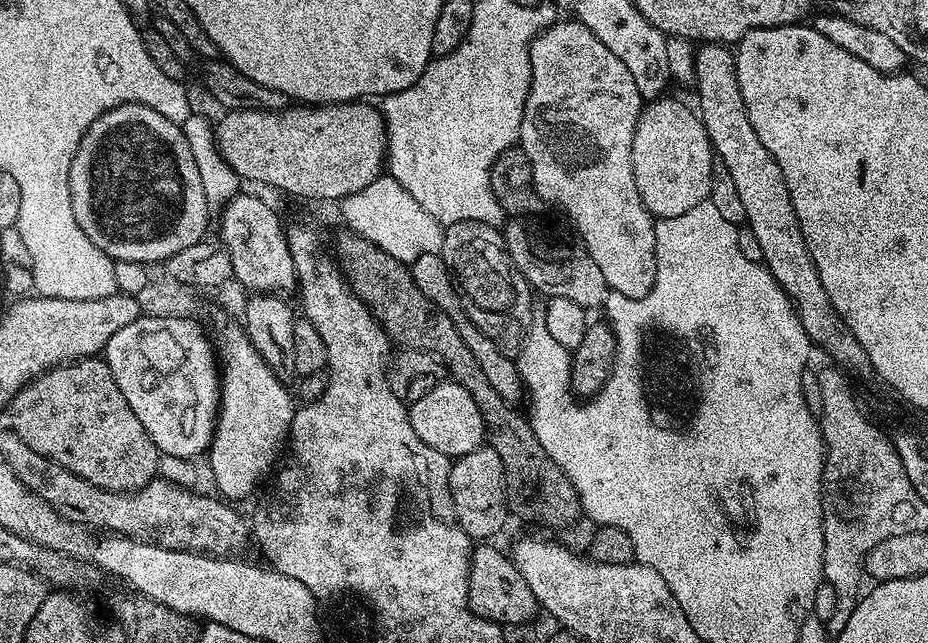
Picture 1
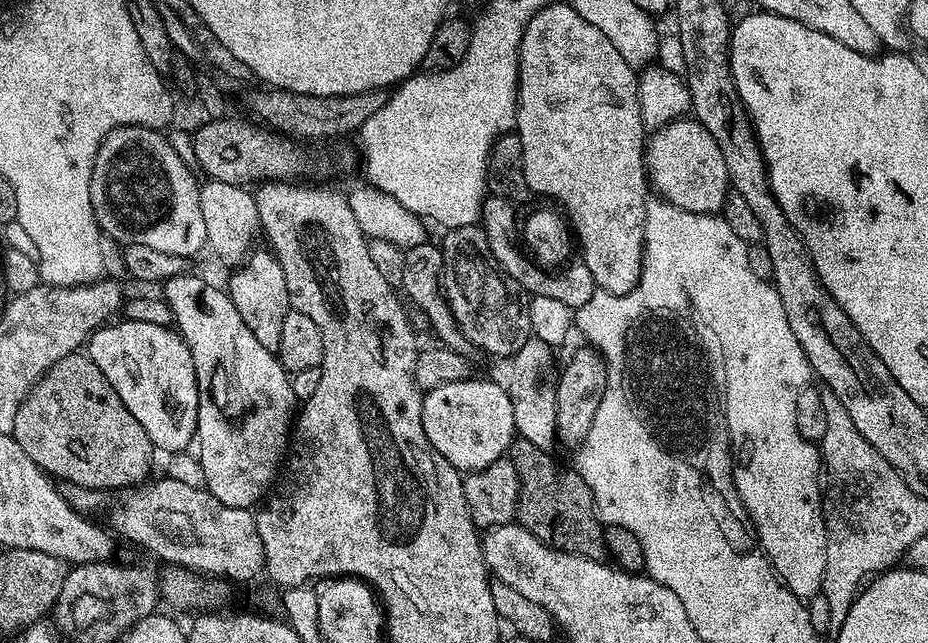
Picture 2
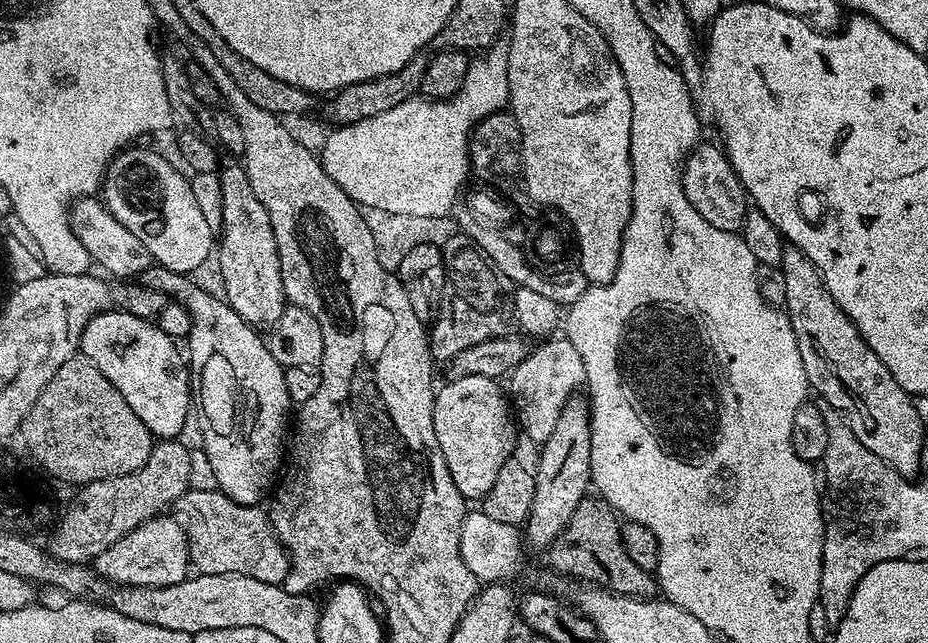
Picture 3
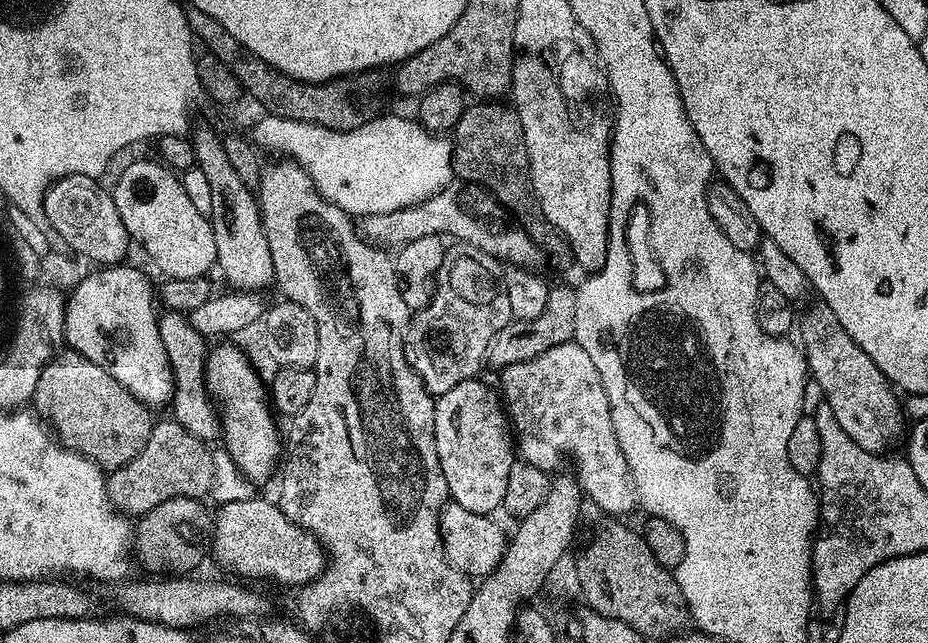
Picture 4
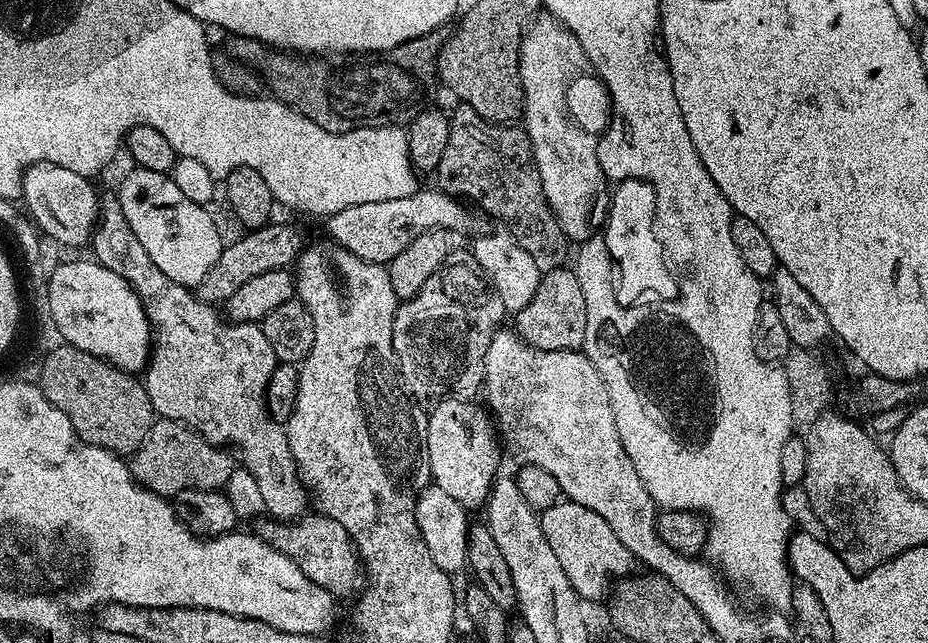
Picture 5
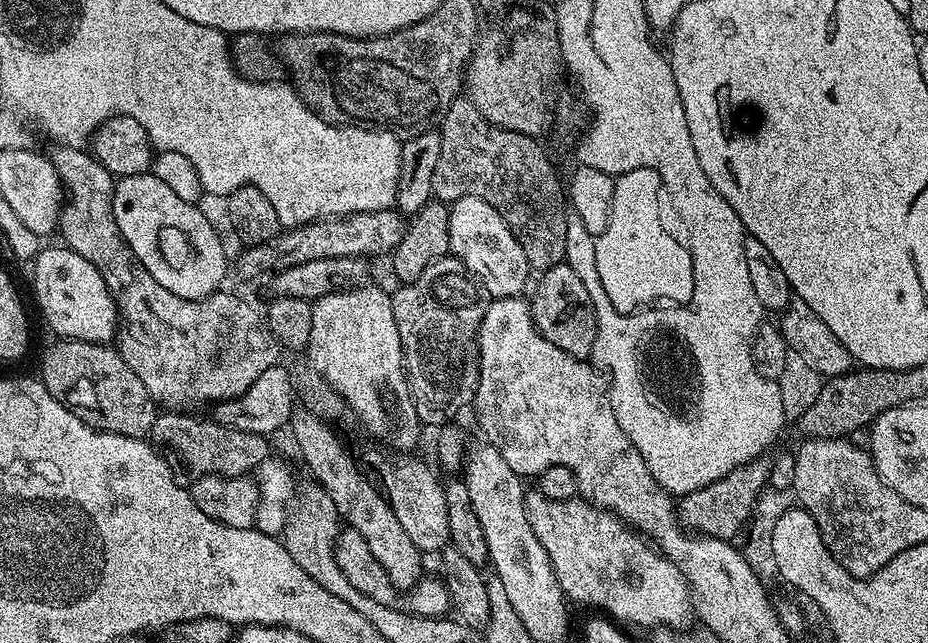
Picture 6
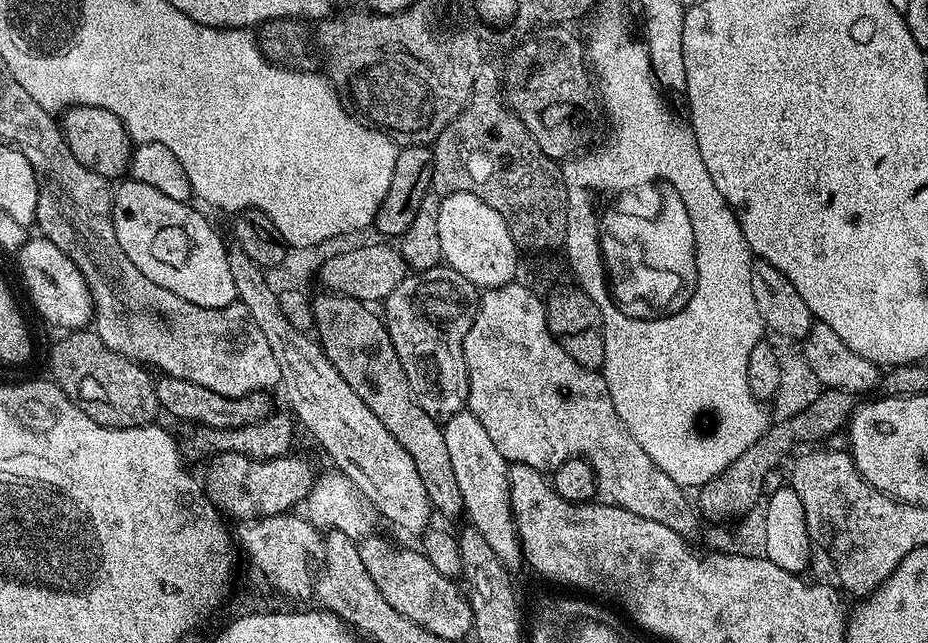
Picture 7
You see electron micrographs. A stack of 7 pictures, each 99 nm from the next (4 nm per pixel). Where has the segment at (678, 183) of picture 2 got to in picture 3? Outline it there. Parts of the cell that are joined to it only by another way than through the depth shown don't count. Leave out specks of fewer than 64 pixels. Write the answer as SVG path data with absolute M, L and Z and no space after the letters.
M697 143L696 147L691 149L683 165L684 193L694 206L694 210L698 210L698 214L702 214L702 218L710 222L710 226L718 226L718 230L739 233L744 227L744 216L750 210L744 186L732 168L731 162L728 161L728 153L723 147L716 145L715 148L712 144L704 143Z

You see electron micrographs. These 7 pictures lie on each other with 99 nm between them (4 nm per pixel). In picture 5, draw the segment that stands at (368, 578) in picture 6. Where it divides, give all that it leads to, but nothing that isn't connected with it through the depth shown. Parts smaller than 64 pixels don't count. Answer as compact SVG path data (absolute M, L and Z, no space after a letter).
M323 514L305 515L291 522L281 522L275 518L264 518L259 521L259 535L282 554L286 554L318 586L337 598L343 598L353 592L359 593L362 588L362 565L356 553L350 534L346 534L346 526L342 522L334 522L334 518Z

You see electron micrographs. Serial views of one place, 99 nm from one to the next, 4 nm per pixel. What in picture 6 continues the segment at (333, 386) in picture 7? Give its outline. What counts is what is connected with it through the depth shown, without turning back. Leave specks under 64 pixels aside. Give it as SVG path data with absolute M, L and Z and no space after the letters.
M388 454L380 464L382 491L388 497L388 505L394 510L394 518L402 530L420 548L421 553L439 553L449 543L450 525L446 518L446 496L442 480L432 473L428 464L423 464L416 454Z

